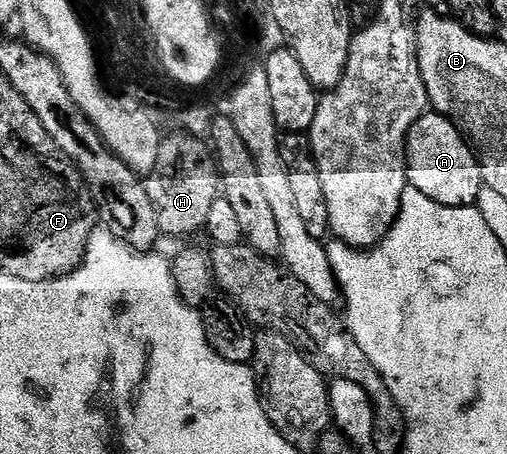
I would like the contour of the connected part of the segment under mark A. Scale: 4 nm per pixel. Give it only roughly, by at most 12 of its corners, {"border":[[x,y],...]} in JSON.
{"border":[[442,114],[405,140],[408,185],[444,206],[471,206],[477,155]]}

